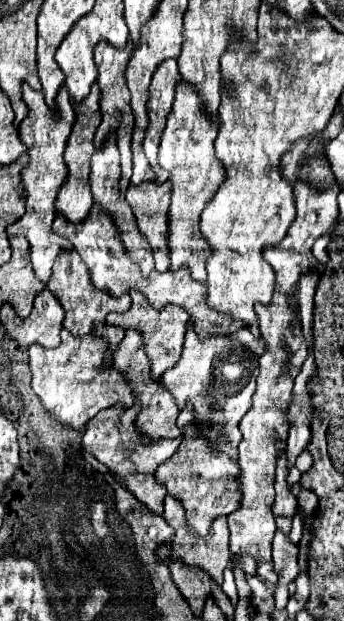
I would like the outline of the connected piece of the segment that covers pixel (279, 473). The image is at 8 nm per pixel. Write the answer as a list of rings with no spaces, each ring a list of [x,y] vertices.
[[[282,451],[282,455],[278,455],[276,461],[276,499],[272,503],[272,515],[276,517],[294,517],[294,513],[298,511],[298,501],[296,497],[290,493],[290,485],[288,485],[288,459],[286,459],[286,451]]]

